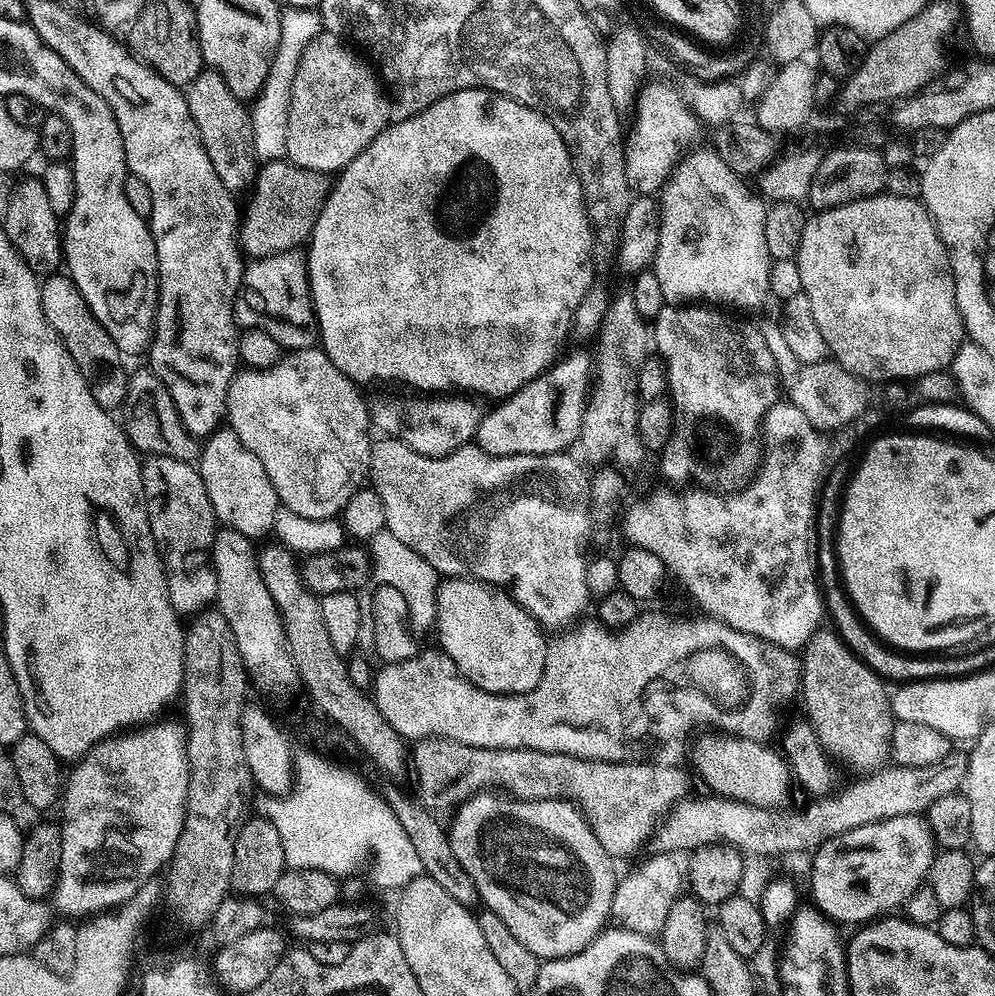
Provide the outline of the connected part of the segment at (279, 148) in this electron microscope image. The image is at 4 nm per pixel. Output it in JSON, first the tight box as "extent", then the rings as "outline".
{"extent":[250,7,323,162],"outline":[[[285,7],[280,13],[279,40],[274,62],[271,63],[263,90],[253,101],[250,110],[254,126],[255,152],[259,161],[270,162],[287,157],[286,134],[289,132],[290,90],[293,88],[294,74],[297,73],[298,62],[306,46],[321,31],[323,24],[317,9]]]}

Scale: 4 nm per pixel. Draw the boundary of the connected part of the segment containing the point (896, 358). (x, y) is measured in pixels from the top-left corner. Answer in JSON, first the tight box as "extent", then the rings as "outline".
{"extent":[795,194,966,382],"outline":[[[881,194],[855,200],[846,206],[826,208],[812,215],[805,219],[802,246],[798,246],[795,261],[801,275],[803,291],[806,298],[810,298],[810,310],[814,310],[814,322],[818,322],[818,330],[822,333],[822,338],[826,338],[826,346],[831,359],[865,382],[873,382],[872,380],[916,382],[921,376],[928,375],[932,371],[945,371],[951,365],[954,354],[960,349],[960,345],[965,343],[966,333],[956,301],[956,287],[952,277],[952,267],[948,261],[948,251],[938,234],[935,222],[932,221],[932,215],[928,213],[923,203],[920,200]]]}

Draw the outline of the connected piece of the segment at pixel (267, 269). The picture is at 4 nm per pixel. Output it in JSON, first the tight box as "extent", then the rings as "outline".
{"extent":[243,251,320,350],"outline":[[[303,251],[279,252],[261,260],[253,259],[244,269],[243,287],[260,299],[260,304],[272,316],[285,320],[263,321],[265,332],[279,337],[284,350],[310,348],[317,343],[320,327],[316,324],[316,311],[312,308],[312,291],[308,285],[308,257]]]}

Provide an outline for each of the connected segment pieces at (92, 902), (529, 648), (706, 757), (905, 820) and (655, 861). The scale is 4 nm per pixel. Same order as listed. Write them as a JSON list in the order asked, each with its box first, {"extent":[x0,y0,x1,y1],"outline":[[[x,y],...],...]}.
[{"extent":[54,719,188,917],"outline":[[[157,719],[155,722],[145,723],[143,726],[133,727],[123,734],[113,734],[104,740],[99,740],[79,760],[71,765],[72,773],[67,773],[66,783],[62,788],[62,806],[64,804],[64,820],[62,819],[62,862],[60,863],[60,877],[56,880],[54,901],[65,912],[65,917],[87,917],[89,914],[99,914],[120,907],[124,901],[139,893],[147,880],[153,879],[156,871],[163,869],[174,854],[174,846],[178,846],[178,834],[182,834],[184,810],[188,806],[188,755],[186,742],[188,733],[183,723],[175,724],[172,720]]]},{"extent":[434,578,548,696],"outline":[[[448,578],[436,591],[434,614],[436,632],[440,635],[439,647],[452,660],[455,671],[478,686],[483,692],[493,692],[503,696],[526,694],[538,686],[542,670],[546,666],[548,640],[545,629],[530,613],[520,607],[507,591],[495,584],[483,584],[471,578]]]},{"extent":[690,734,794,808],"outline":[[[706,734],[702,740],[695,741],[690,752],[690,760],[696,763],[696,772],[709,784],[715,795],[737,800],[759,808],[789,807],[794,777],[787,759],[772,746],[765,746],[756,740],[744,740],[740,736],[727,734]]]},{"extent":[811,815,938,926],"outline":[[[923,815],[886,818],[841,836],[831,836],[811,857],[811,903],[840,926],[871,922],[899,909],[910,894],[922,887],[937,851],[938,845]]]},{"extent":[611,854,682,937],"outline":[[[652,854],[633,872],[619,877],[614,890],[611,923],[627,932],[637,932],[643,936],[655,937],[666,926],[666,914],[670,914],[670,906],[682,895],[682,868],[676,865],[677,857],[672,854]]]}]

